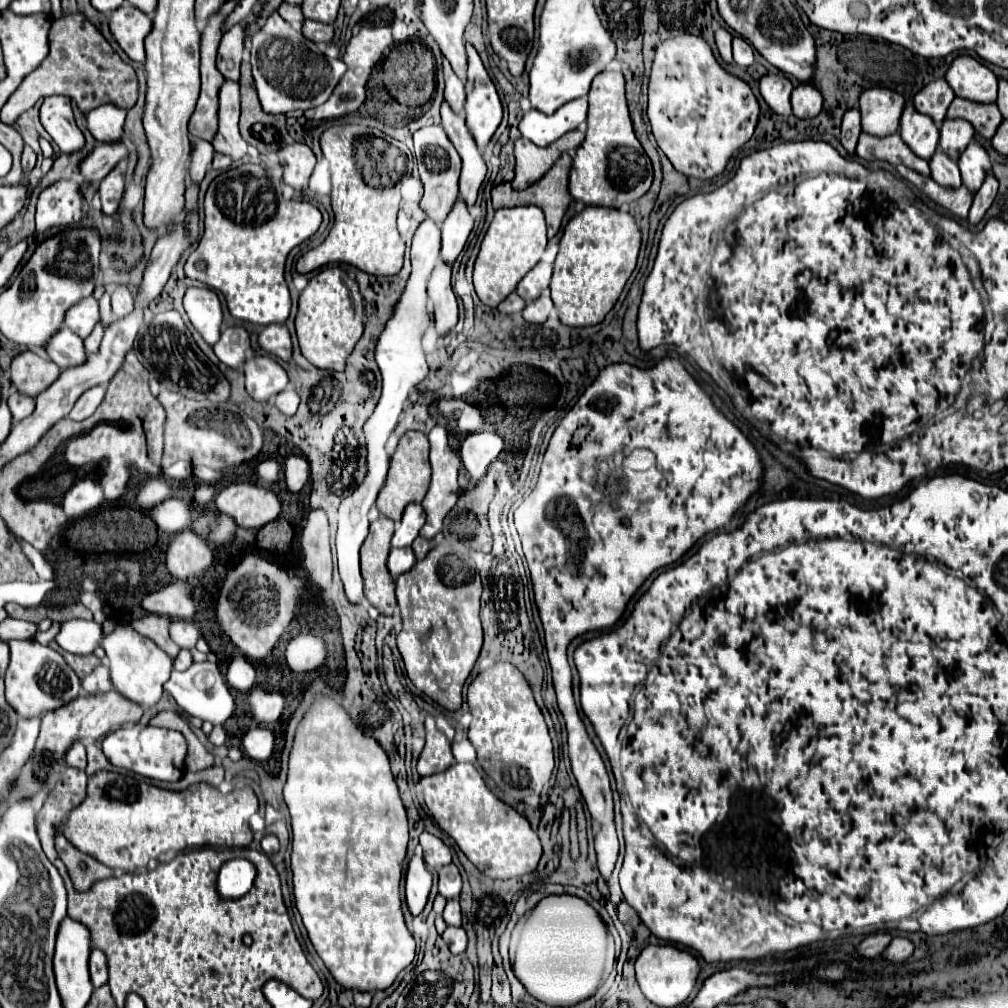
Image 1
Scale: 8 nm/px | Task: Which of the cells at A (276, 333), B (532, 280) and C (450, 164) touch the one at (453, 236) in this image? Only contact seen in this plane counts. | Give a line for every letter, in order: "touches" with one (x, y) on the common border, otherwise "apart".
A: apart
B: apart
C: touches (450, 210)

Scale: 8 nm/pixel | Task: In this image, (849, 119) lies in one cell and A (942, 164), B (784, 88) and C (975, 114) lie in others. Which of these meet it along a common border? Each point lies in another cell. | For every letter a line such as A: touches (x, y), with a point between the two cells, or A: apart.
A: apart
B: apart
C: apart

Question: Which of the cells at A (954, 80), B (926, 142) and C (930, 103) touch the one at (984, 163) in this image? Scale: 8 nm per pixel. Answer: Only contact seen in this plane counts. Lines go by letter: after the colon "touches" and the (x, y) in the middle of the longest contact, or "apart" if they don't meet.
A: apart
B: apart
C: apart

